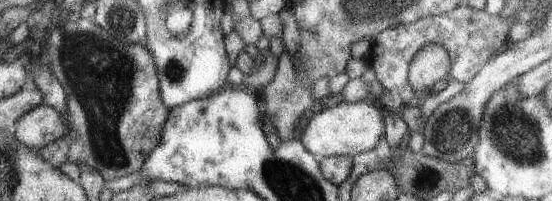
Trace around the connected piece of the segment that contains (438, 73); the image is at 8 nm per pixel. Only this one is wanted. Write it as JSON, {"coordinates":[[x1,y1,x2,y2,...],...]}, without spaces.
{"coordinates":[[428,44,410,66,410,85,415,92,431,91,437,81,447,79,452,69,450,53,438,44]]}

